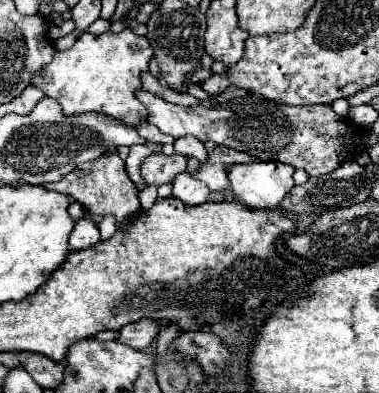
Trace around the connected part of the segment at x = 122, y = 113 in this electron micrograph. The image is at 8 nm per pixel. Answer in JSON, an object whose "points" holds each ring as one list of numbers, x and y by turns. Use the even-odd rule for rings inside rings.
{"points":[[123,29,121,33,103,33,101,37,83,33,71,49,55,51,53,61,41,67,29,85,39,87,47,97,55,99,61,105,63,115,103,111,135,127,141,119,147,117,145,105,137,101,135,91,141,87,139,71,145,71,149,67,151,55,153,51,149,41,133,33,133,29]]}

